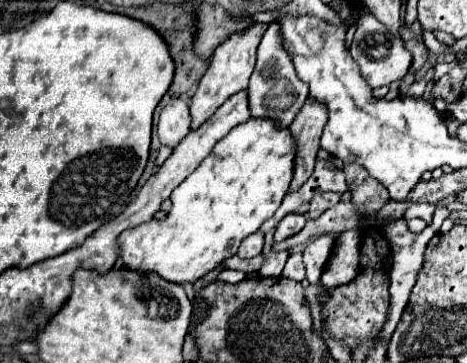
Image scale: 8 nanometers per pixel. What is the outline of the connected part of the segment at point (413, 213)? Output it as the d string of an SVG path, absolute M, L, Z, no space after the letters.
M410 203L410 207L408 207L406 213L404 213L404 219L408 221L408 219L414 219L414 217L420 217L420 219L424 219L426 223L430 223L434 209L436 209L436 207L430 205L430 203Z

